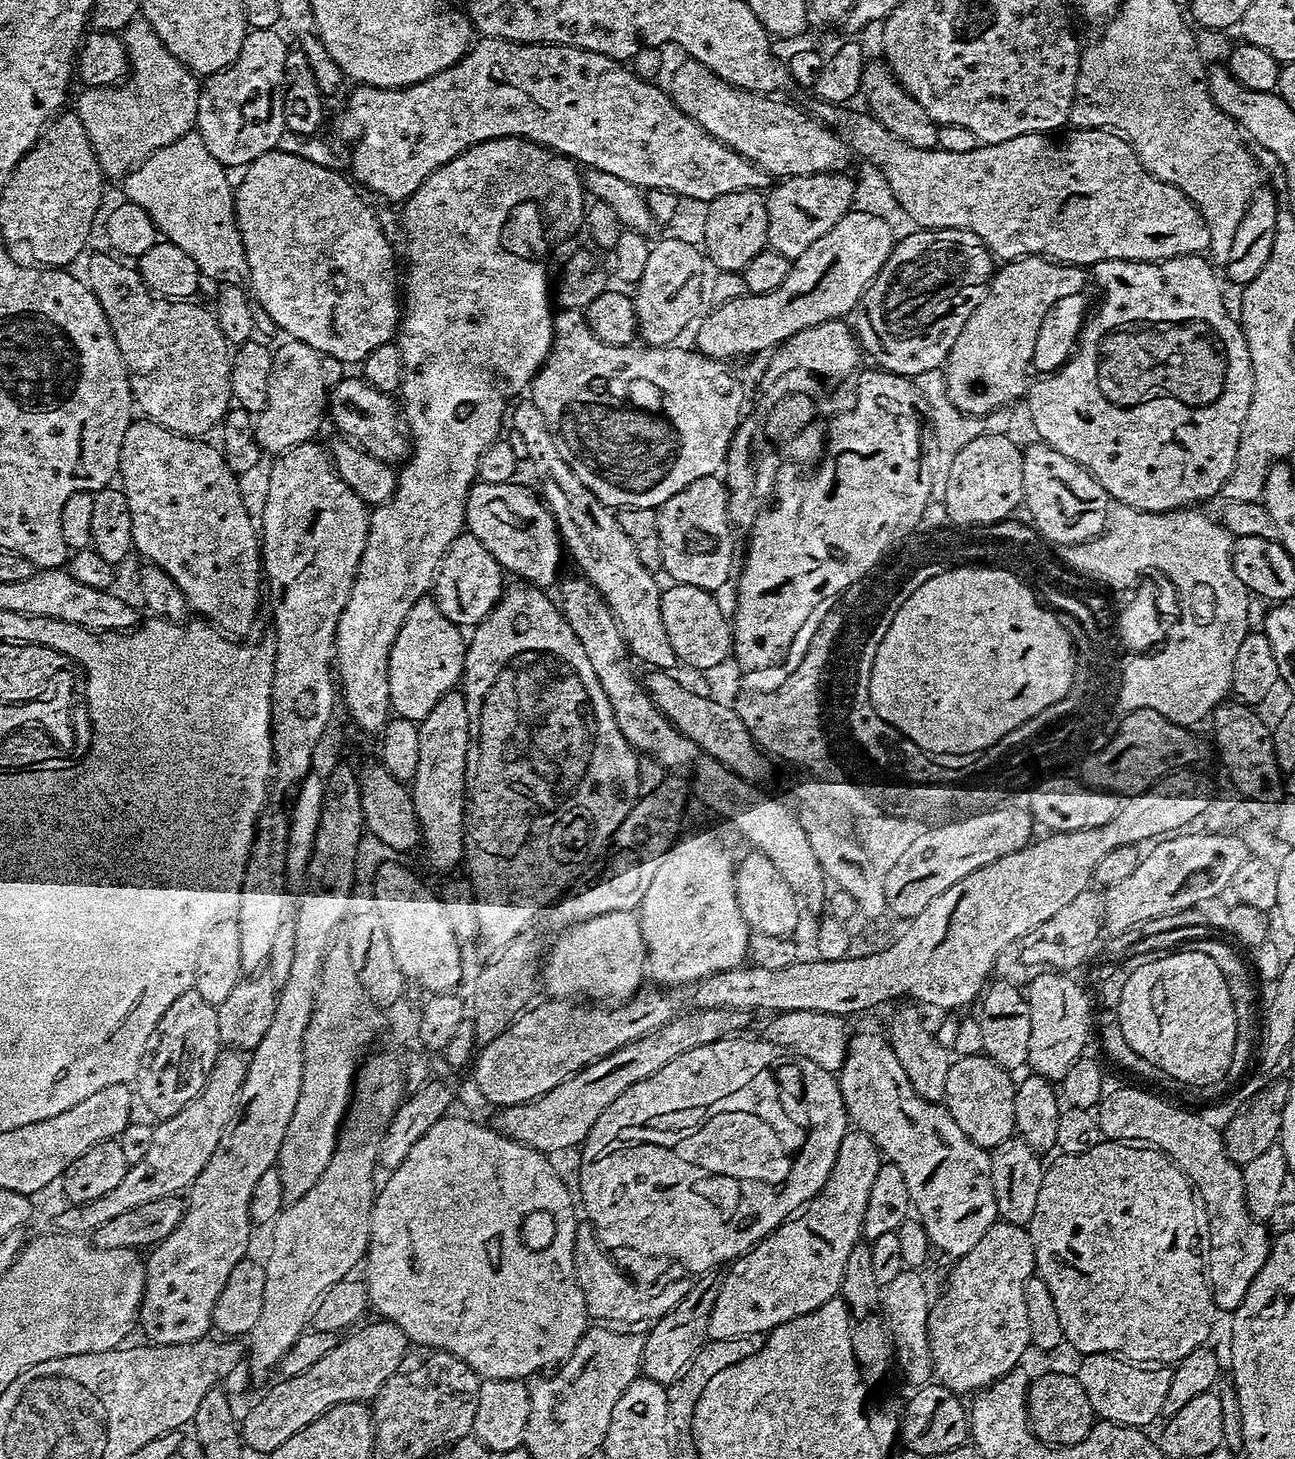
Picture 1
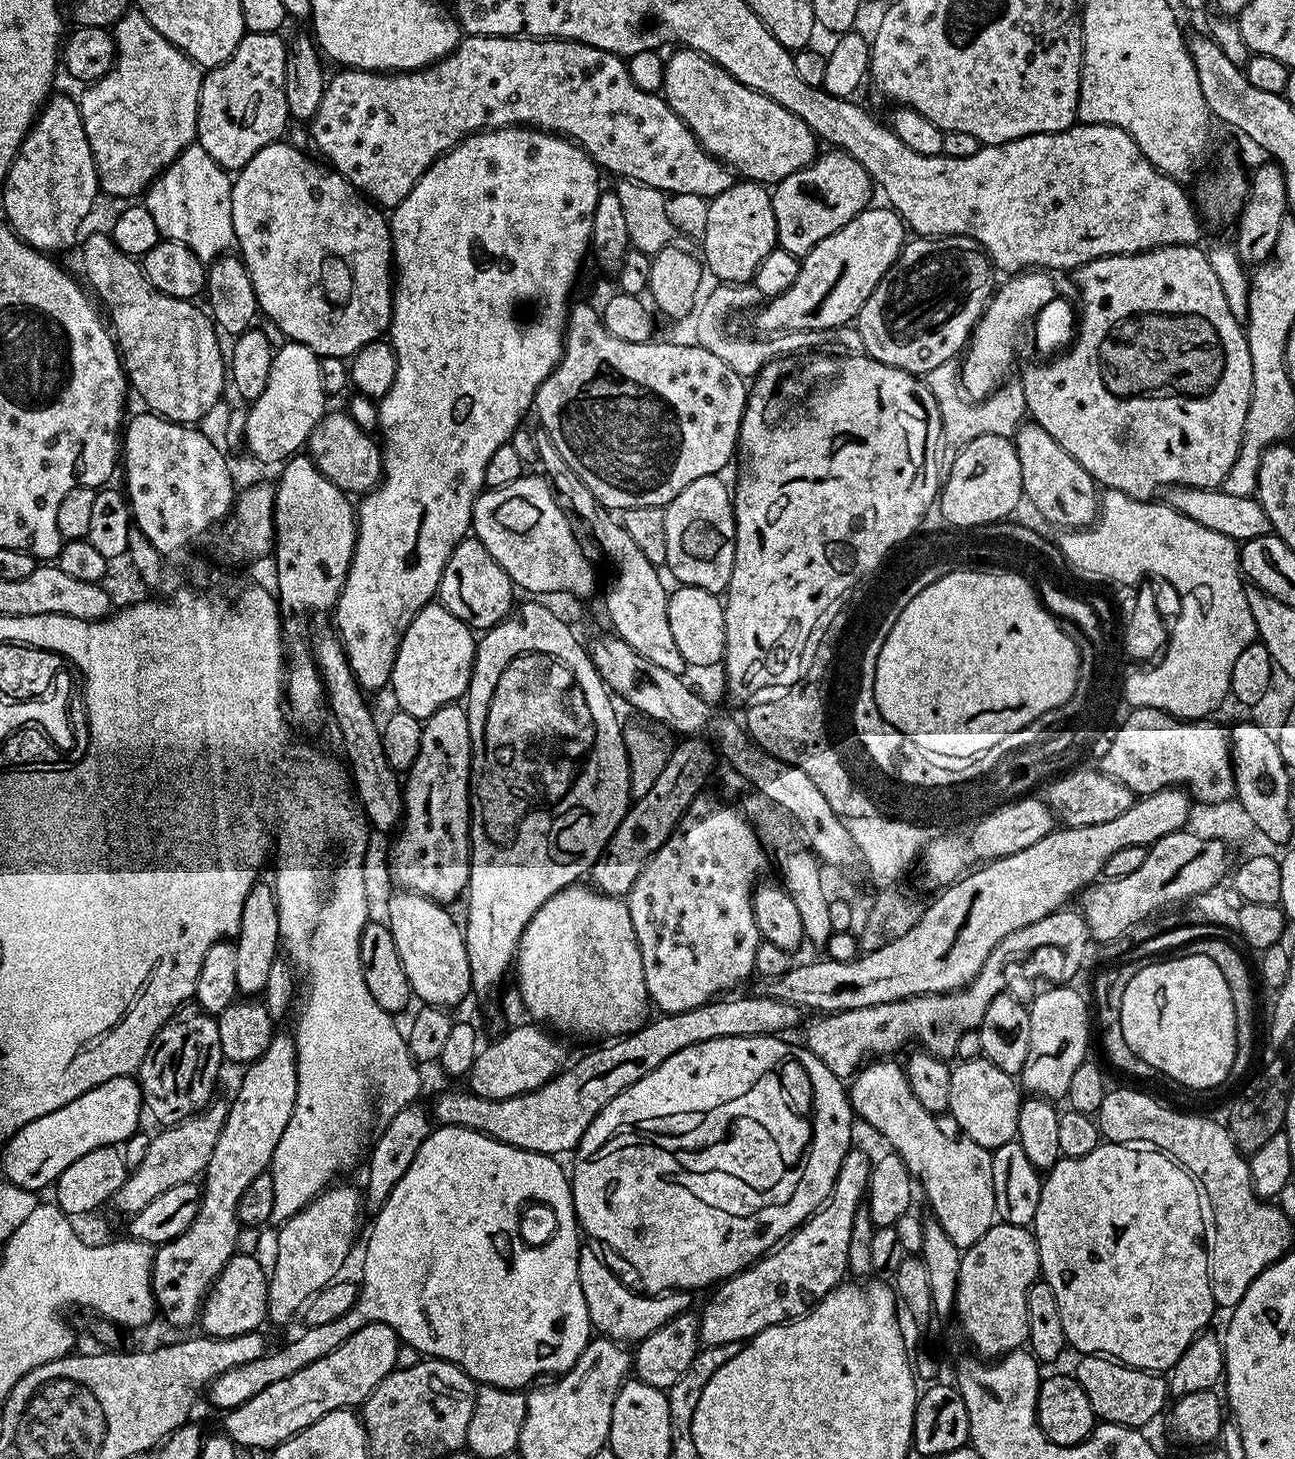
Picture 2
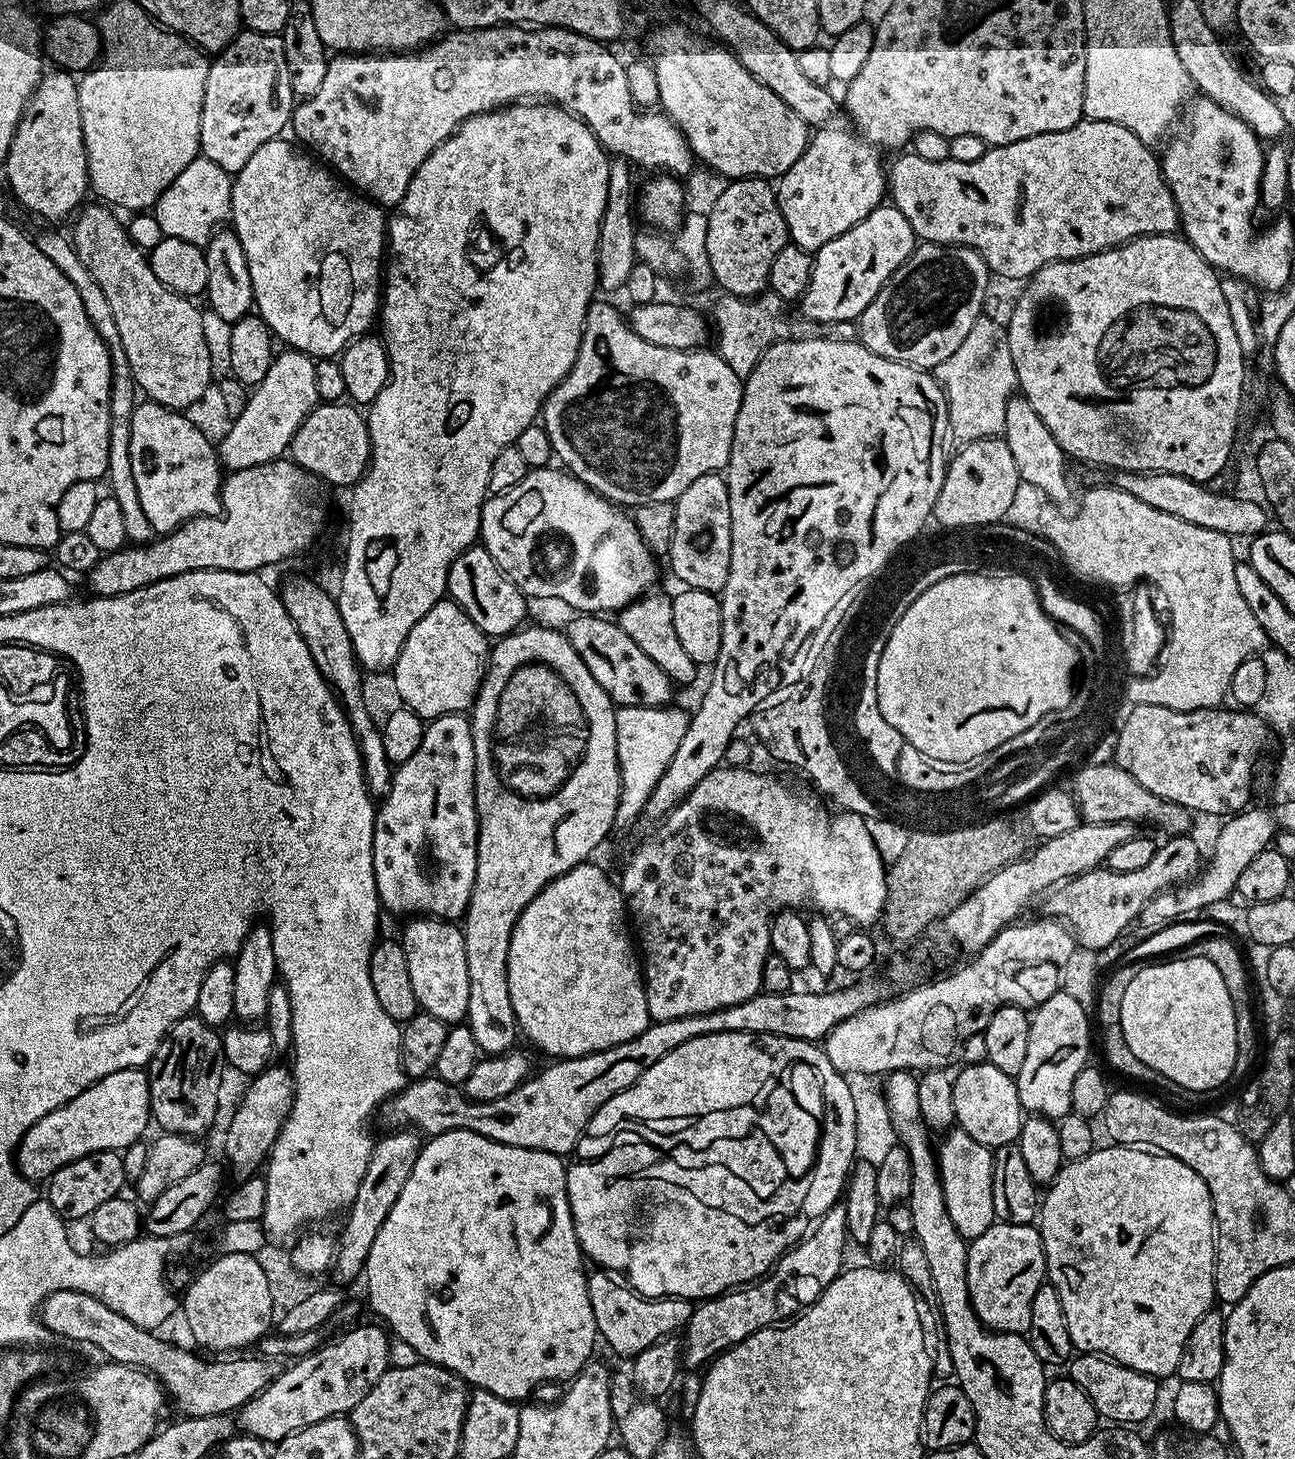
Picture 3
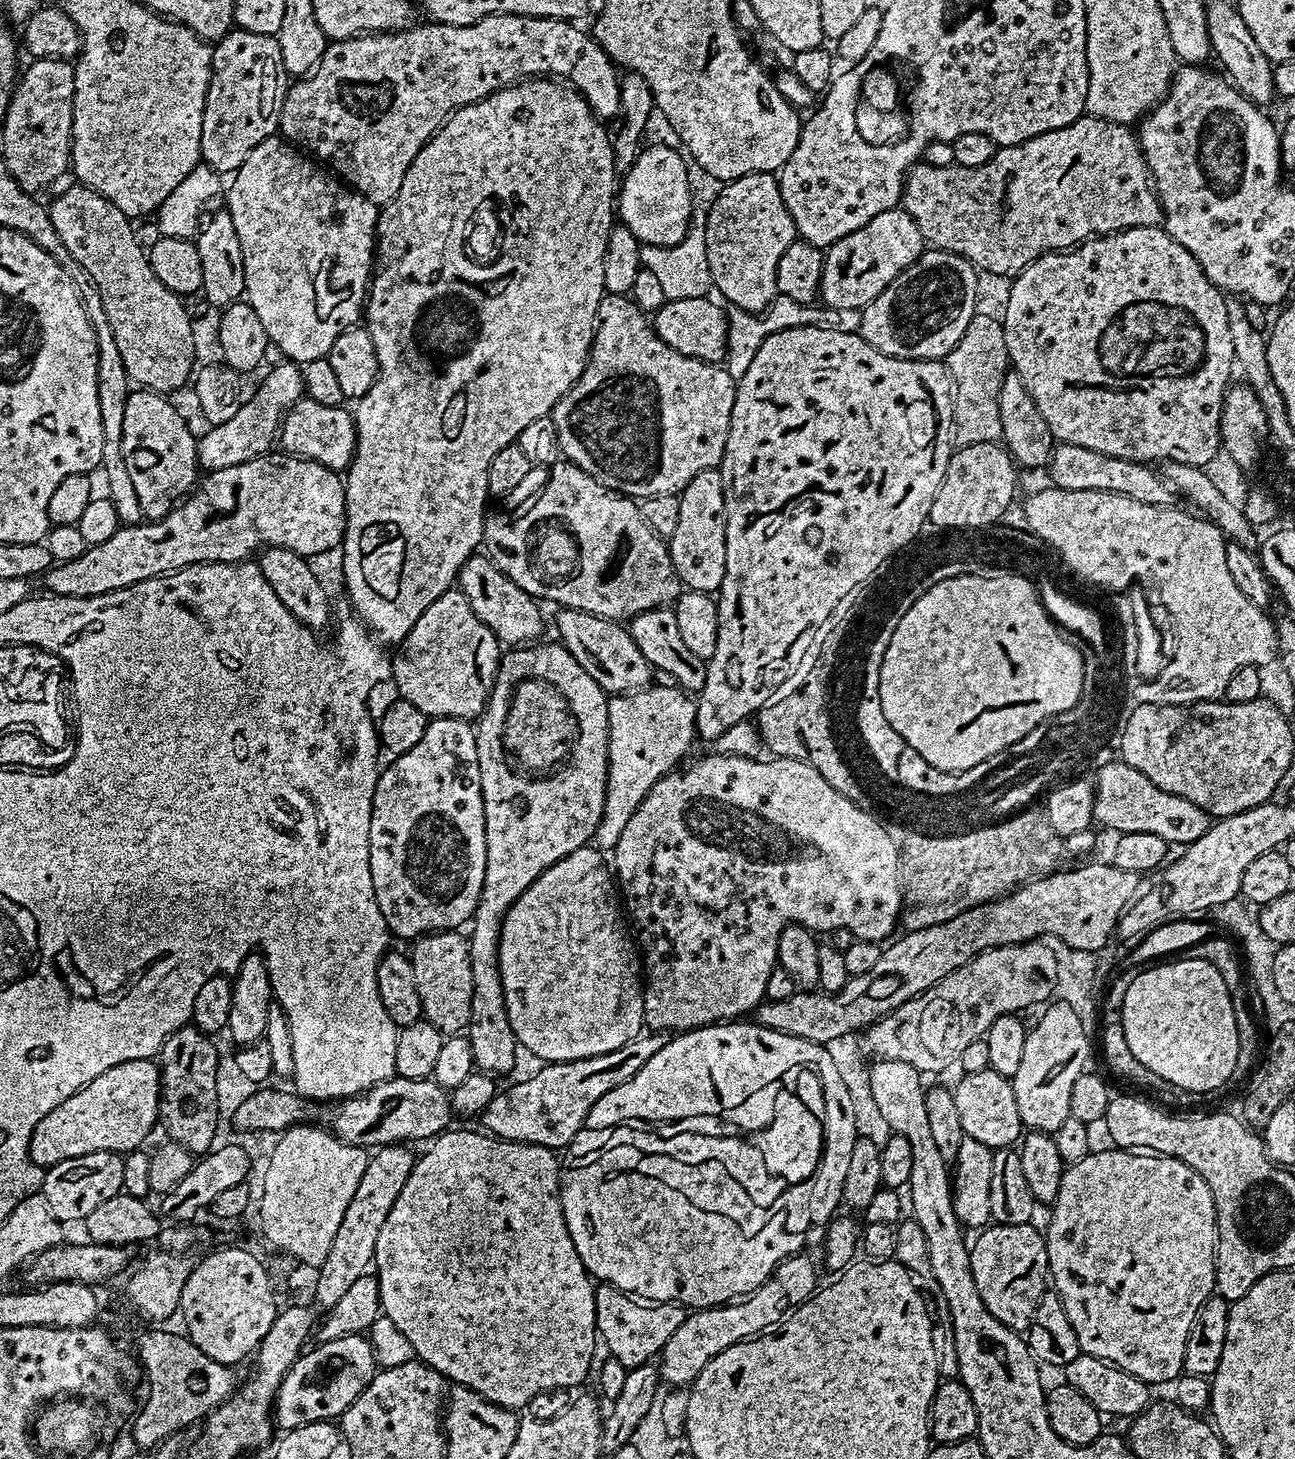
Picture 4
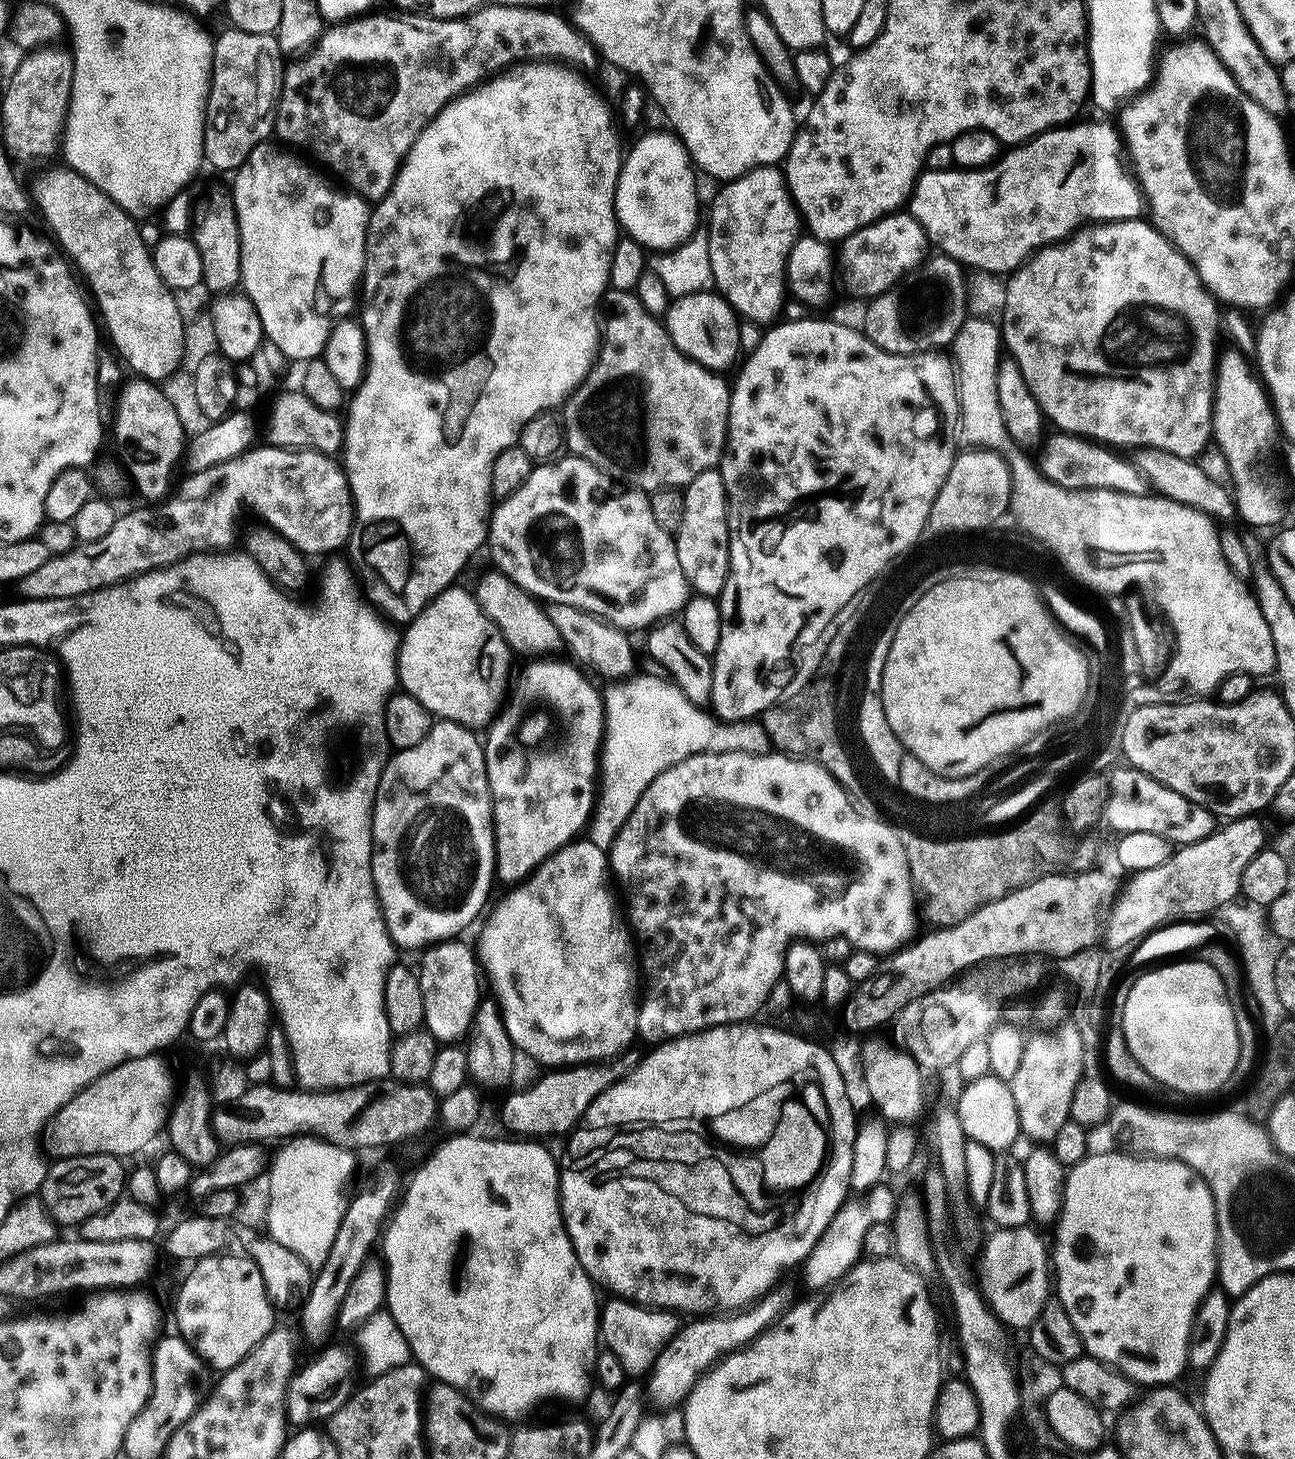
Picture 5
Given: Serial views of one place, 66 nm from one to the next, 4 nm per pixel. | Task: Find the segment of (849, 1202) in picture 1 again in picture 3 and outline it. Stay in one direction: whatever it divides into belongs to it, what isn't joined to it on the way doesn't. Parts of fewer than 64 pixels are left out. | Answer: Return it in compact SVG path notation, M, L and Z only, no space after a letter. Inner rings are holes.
M838 1202L818 1221L809 1235L796 1247L788 1249L773 1264L768 1275L747 1286L703 1301L693 1311L692 1319L688 1321L683 1333L684 1338L682 1336L682 1352L686 1357L687 1367L689 1364L692 1367L689 1369L696 1370L700 1360L711 1361L717 1354L727 1352L738 1342L750 1338L750 1334L773 1327L777 1322L787 1321L809 1308L845 1267L844 1244L848 1243L846 1210L843 1203Z

